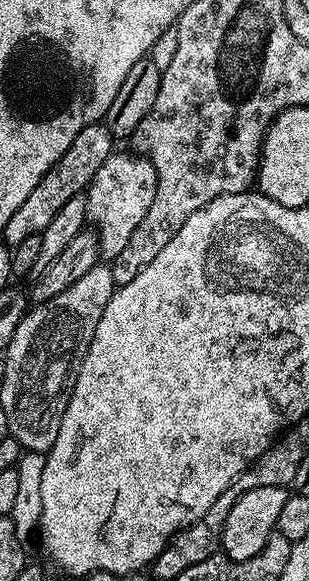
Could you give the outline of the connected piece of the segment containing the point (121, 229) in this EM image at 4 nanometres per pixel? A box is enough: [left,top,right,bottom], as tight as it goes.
[84,151,156,259]

